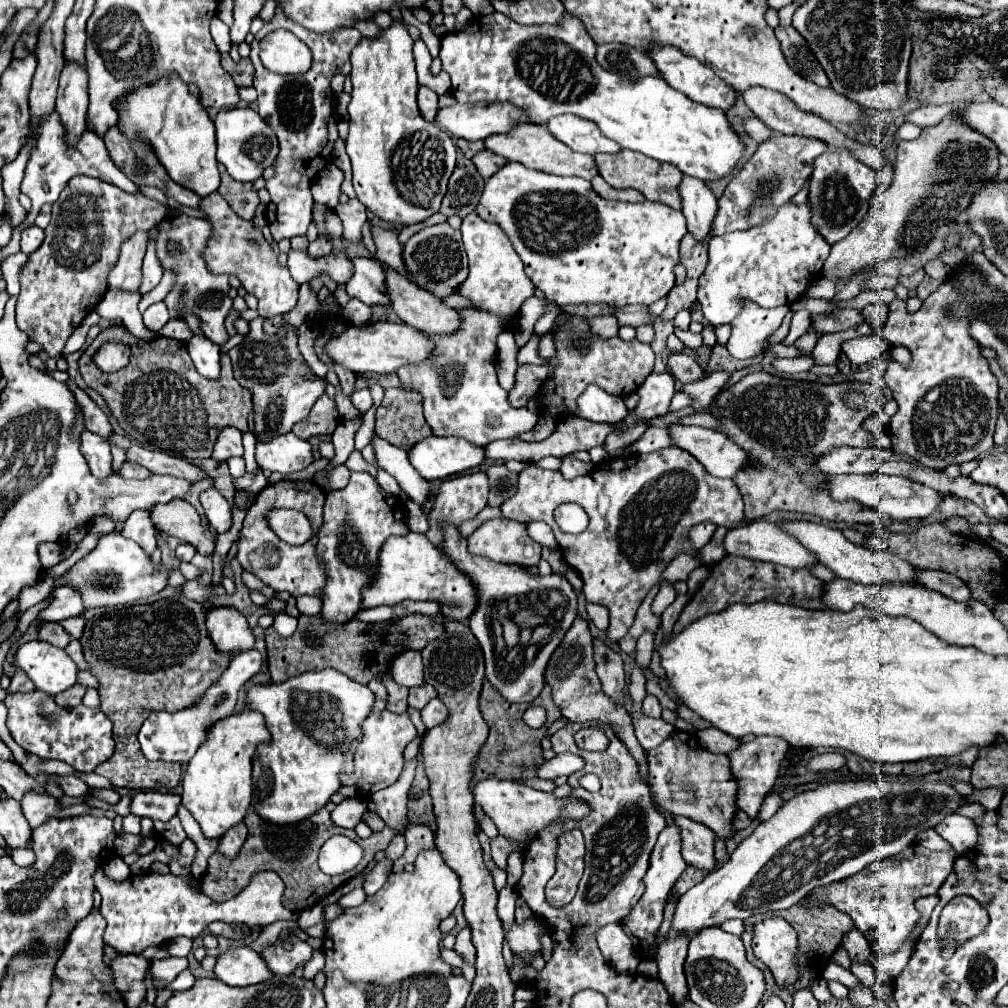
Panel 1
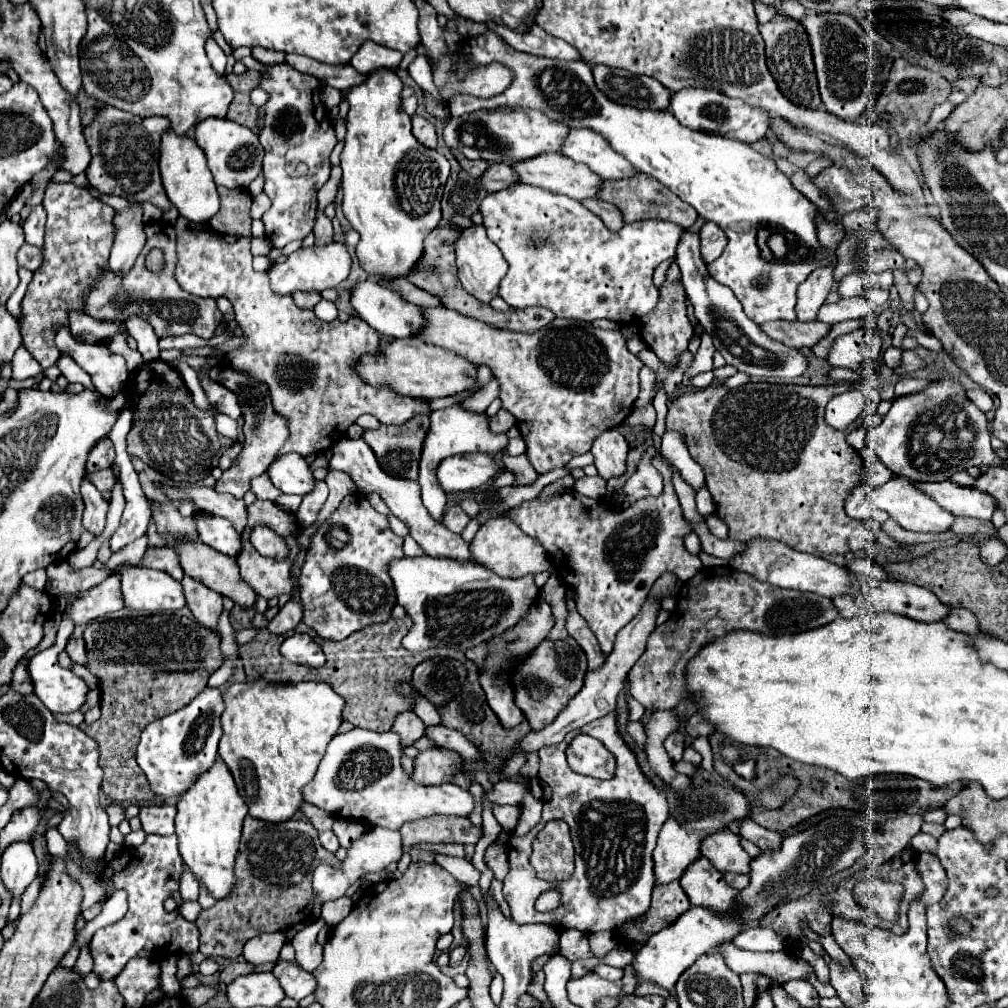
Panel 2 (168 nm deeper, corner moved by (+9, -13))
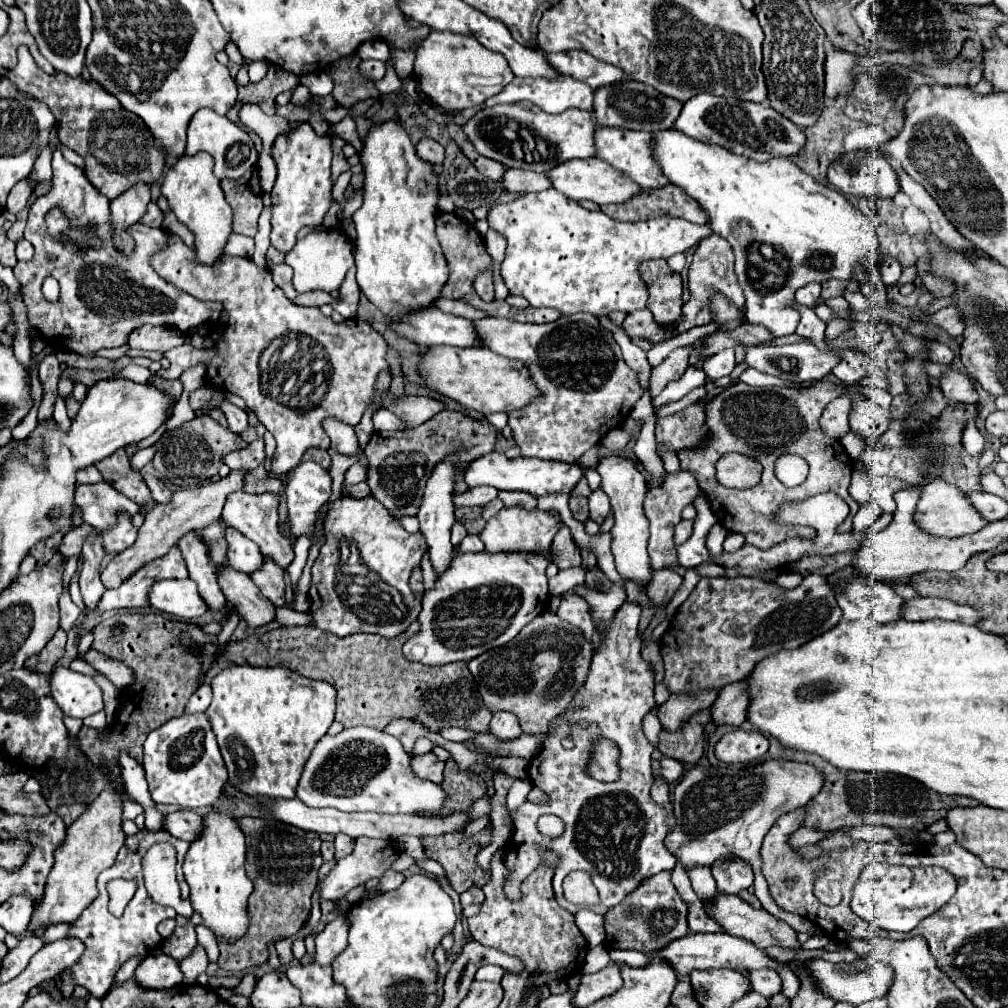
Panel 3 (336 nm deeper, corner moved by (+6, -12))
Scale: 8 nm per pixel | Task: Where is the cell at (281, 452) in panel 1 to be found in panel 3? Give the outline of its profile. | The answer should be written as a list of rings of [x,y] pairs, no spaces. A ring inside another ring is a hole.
[[[301,462],[285,474],[285,494],[295,536],[313,536],[319,508],[331,496],[331,476],[317,462]]]

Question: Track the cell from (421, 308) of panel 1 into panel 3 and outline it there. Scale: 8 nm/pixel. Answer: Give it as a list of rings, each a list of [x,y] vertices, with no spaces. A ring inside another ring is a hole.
[[[571,314],[561,316],[549,324],[521,324],[505,318],[481,318],[475,320],[475,332],[483,348],[505,356],[509,360],[521,360],[527,364],[531,380],[541,392],[525,408],[511,410],[509,426],[513,428],[513,438],[521,448],[523,456],[535,456],[541,460],[557,460],[575,464],[591,446],[601,442],[609,430],[621,426],[633,404],[641,398],[641,386],[637,384],[635,372],[625,364],[619,344],[613,334],[601,326],[599,318],[591,314]]]

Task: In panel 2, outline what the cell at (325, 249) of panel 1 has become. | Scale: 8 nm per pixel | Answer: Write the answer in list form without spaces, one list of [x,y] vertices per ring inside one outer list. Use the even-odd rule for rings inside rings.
[[[324,211],[318,213],[316,225],[314,225],[314,235],[316,235],[316,245],[326,245],[332,241],[332,221],[326,217]]]

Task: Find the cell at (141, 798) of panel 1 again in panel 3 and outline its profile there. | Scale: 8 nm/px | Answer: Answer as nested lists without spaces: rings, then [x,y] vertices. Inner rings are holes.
[[[179,810],[171,812],[163,820],[163,830],[167,830],[171,836],[179,840],[195,840],[195,836],[201,832],[201,812],[195,810]]]

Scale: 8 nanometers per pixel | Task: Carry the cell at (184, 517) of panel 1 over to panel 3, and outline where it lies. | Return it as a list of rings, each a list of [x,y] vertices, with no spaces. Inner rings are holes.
[[[231,566],[217,568],[217,582],[223,596],[239,612],[239,616],[251,626],[263,626],[275,618],[275,606],[259,592],[251,578]]]

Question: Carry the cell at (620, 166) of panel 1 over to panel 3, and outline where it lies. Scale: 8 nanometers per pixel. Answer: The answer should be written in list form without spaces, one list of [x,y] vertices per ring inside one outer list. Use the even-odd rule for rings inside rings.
[[[675,184],[637,192],[627,202],[607,204],[601,206],[601,210],[619,222],[639,222],[659,216],[677,216],[693,224],[707,222],[707,214],[699,208],[699,204],[695,204],[695,200],[691,200],[691,196]]]

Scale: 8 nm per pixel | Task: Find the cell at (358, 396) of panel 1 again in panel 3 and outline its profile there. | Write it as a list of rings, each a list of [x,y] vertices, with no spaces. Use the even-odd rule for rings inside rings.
[[[377,410],[373,414],[373,426],[375,430],[403,430],[403,422],[397,420],[395,414],[387,412],[387,410]]]

